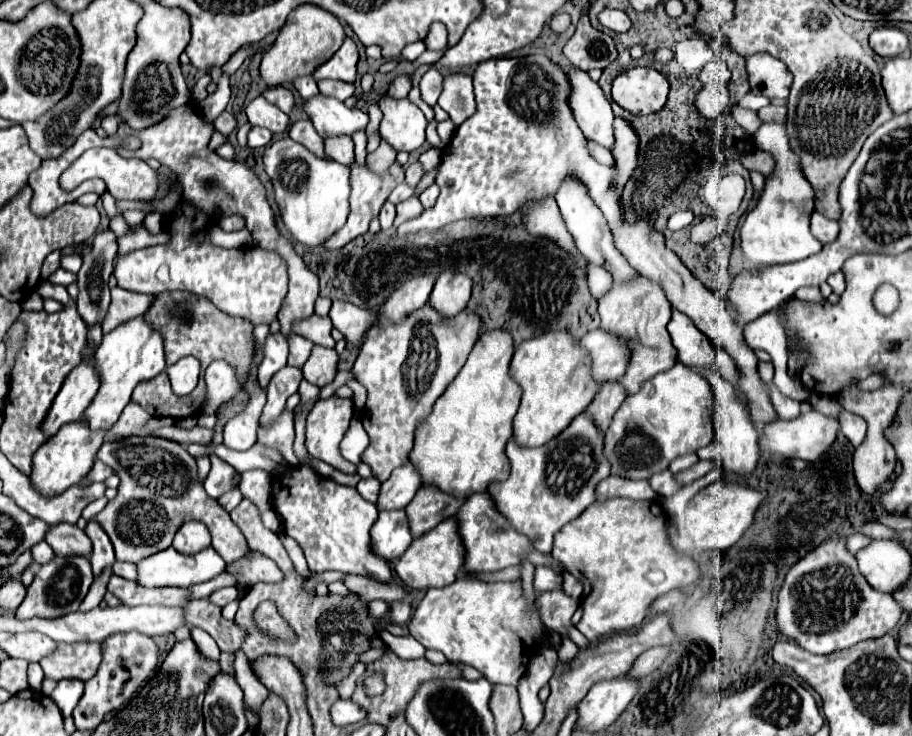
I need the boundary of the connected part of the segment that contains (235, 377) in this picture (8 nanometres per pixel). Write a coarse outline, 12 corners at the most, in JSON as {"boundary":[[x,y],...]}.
{"boundary":[[225,360],[205,370],[203,414],[241,392],[237,370]]}

